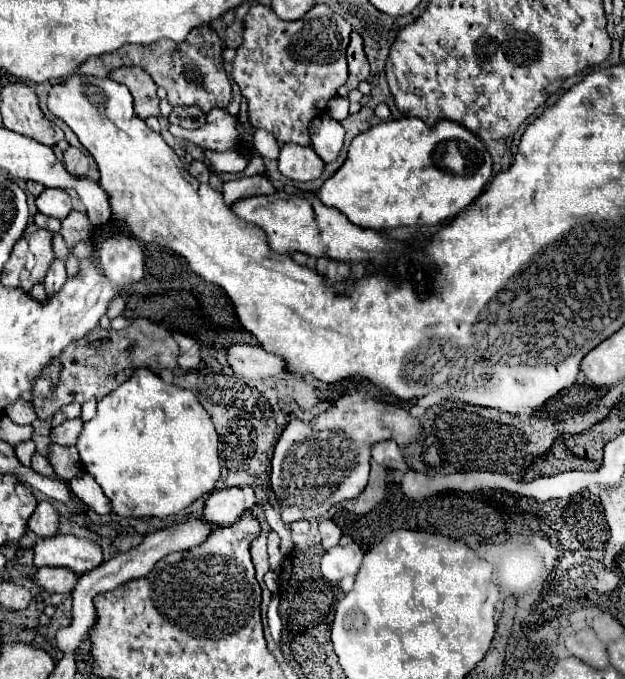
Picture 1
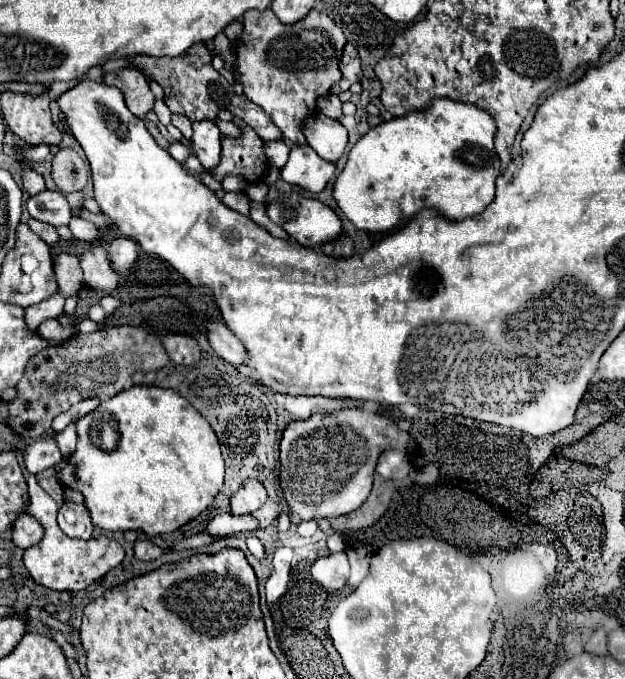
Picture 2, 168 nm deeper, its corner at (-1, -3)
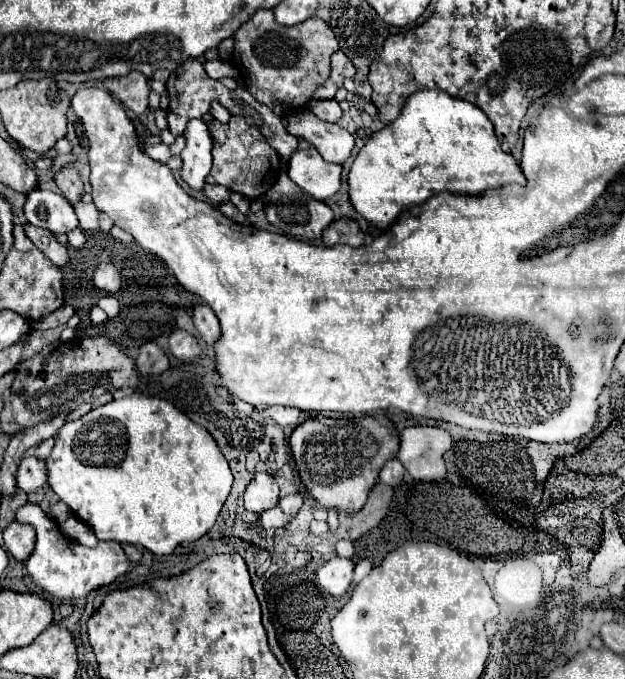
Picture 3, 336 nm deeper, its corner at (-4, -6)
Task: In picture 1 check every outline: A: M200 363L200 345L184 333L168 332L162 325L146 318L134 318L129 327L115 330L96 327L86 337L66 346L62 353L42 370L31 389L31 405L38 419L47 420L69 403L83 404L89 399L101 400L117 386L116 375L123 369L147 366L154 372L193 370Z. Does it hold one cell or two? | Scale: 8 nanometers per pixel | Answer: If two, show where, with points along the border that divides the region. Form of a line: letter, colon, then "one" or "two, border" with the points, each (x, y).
A: two, border (174, 338), (179, 348), (176, 359), (178, 368)

